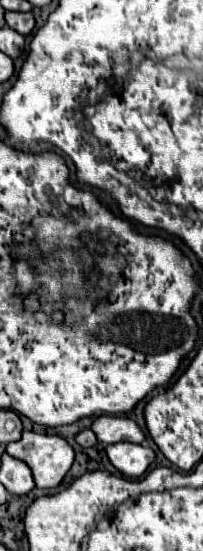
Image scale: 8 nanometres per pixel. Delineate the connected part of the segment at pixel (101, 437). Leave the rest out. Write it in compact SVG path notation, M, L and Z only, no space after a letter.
M98 416L92 422L92 432L96 434L100 444L116 444L116 442L134 442L142 444L144 434L130 418L120 416Z

